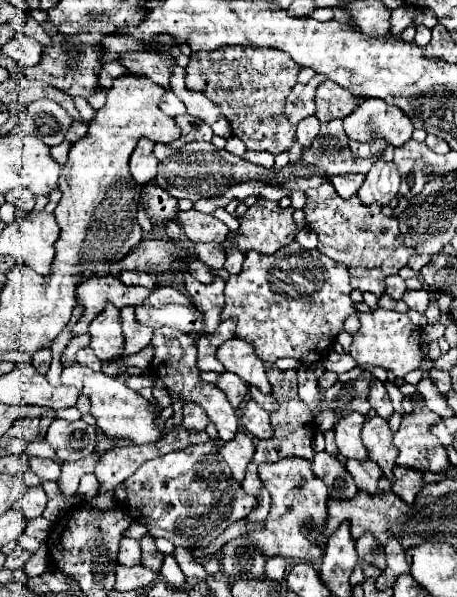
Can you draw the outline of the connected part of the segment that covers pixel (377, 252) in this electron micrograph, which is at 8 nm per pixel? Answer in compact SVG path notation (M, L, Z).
M331 182L305 193L307 199L302 211L308 227L318 233L318 251L348 267L352 289L372 291L380 297L384 293L384 277L396 275L414 255L412 249L402 245L398 221L394 217L386 217L380 205L362 205L358 197L338 197Z

